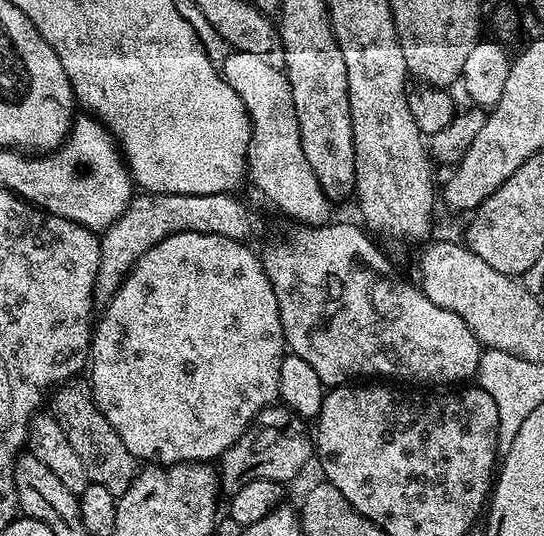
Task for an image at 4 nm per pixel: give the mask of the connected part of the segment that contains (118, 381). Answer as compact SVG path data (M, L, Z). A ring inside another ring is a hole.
M177 233L165 241L153 245L135 262L123 284L110 298L107 312L94 324L89 356L89 382L95 403L101 409L105 421L117 429L117 437L125 441L125 449L133 453L136 459L151 465L170 465L173 463L207 463L218 460L233 444L246 433L253 420L266 407L279 399L281 381L281 361L285 354L285 340L281 313L277 305L277 293L263 267L258 254L247 248L246 242L217 237L209 233Z

